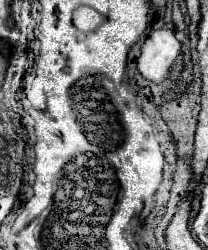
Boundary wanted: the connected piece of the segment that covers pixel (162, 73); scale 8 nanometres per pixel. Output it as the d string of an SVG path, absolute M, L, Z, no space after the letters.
M161 28L153 30L145 44L141 46L141 56L137 58L137 68L149 82L161 84L169 78L181 54L181 42L175 38L175 30Z

